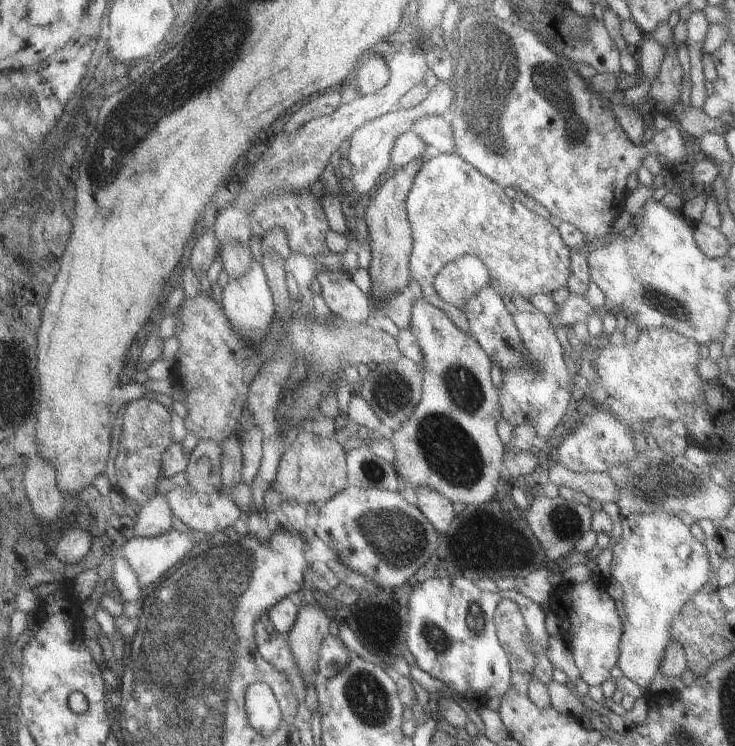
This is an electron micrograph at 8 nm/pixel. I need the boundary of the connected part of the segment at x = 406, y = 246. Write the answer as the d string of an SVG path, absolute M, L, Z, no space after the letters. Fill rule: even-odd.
M430 152L424 157L410 160L406 165L397 168L390 178L386 178L382 185L370 193L370 199L362 214L369 235L369 250L371 260L367 274L371 279L370 309L382 312L382 303L392 294L407 292L407 283L411 279L408 273L408 256L411 250L410 226L405 212L405 195L411 186L411 181ZM371 305L373 308L371 308Z

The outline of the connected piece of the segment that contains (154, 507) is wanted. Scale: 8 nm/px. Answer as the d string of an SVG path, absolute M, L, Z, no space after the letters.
M157 493L151 500L140 506L133 524L135 537L152 537L165 532L170 527L173 513L166 498Z

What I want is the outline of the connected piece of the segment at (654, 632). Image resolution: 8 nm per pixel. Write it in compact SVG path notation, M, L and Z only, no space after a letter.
M655 510L620 518L621 534L611 547L609 579L621 586L623 626L616 665L625 678L646 688L658 672L662 654L669 646L670 622L694 592L710 580L708 555L703 544L689 533L677 515Z

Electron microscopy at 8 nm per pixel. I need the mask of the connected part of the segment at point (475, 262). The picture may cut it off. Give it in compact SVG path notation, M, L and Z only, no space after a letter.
M463 255L443 265L433 277L432 287L435 294L445 303L463 312L465 301L473 296L482 286L489 284L486 266L473 255Z

